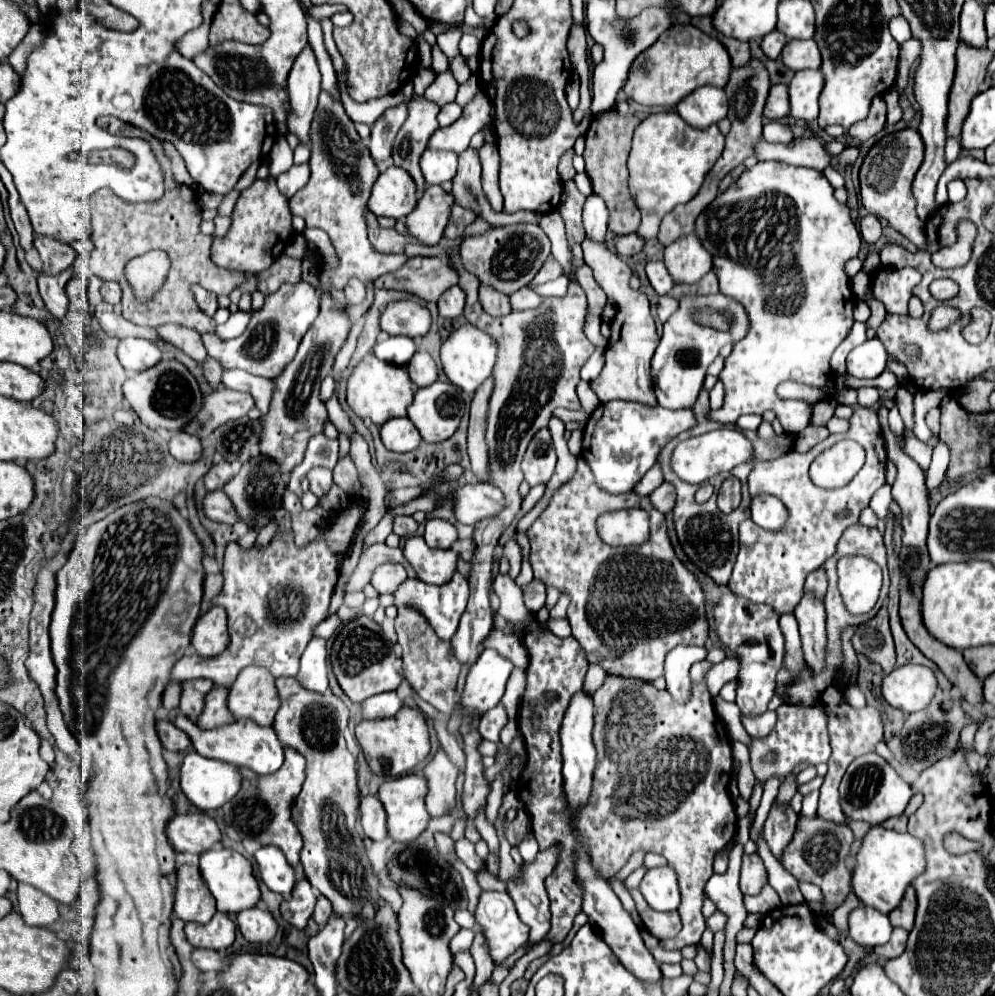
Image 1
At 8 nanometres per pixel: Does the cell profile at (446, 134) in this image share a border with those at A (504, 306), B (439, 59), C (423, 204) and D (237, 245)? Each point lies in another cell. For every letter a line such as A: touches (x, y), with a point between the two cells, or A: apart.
A: apart
B: apart
C: apart
D: apart

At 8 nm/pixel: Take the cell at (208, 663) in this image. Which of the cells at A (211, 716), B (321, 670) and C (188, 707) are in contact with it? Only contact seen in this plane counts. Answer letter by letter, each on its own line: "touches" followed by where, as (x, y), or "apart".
A: touches (221, 687)
B: touches (301, 654)
C: touches (199, 678)

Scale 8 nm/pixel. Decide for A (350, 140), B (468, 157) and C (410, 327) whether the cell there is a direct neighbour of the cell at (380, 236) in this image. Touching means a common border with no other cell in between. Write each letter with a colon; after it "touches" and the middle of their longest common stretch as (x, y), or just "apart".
A: touches (370, 241)
B: apart
C: apart

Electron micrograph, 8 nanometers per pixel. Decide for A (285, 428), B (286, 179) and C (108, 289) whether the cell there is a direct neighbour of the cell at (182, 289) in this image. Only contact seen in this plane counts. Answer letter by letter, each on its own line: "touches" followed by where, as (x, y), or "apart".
A: apart
B: apart
C: touches (120, 288)

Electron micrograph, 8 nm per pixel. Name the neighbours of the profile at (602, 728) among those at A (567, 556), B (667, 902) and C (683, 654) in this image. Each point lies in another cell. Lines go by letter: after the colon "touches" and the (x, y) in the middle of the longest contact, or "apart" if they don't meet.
A: touches (629, 677)
B: touches (678, 883)
C: touches (690, 685)

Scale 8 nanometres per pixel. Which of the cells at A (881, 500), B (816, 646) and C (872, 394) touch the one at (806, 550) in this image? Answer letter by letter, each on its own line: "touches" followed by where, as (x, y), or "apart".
A: touches (874, 493)
B: touches (798, 602)
C: touches (868, 405)

